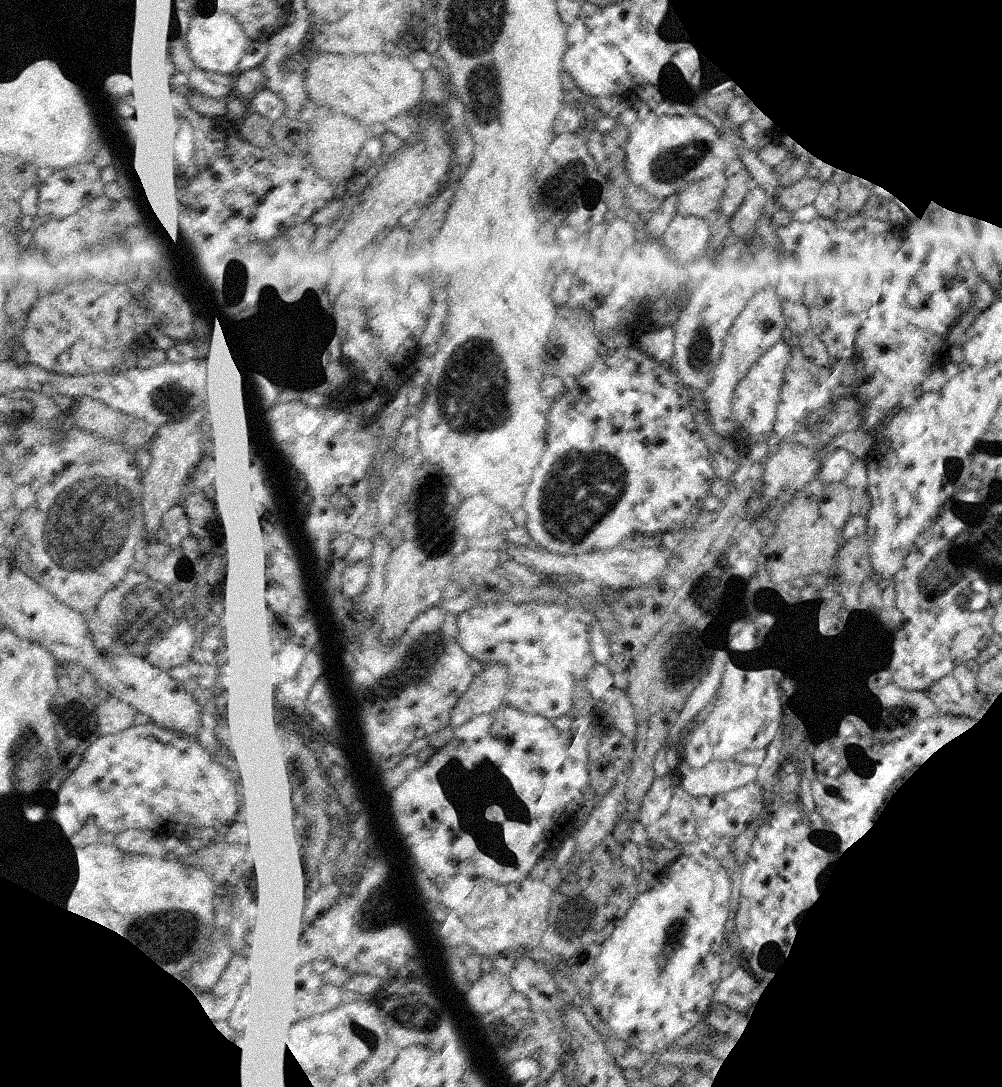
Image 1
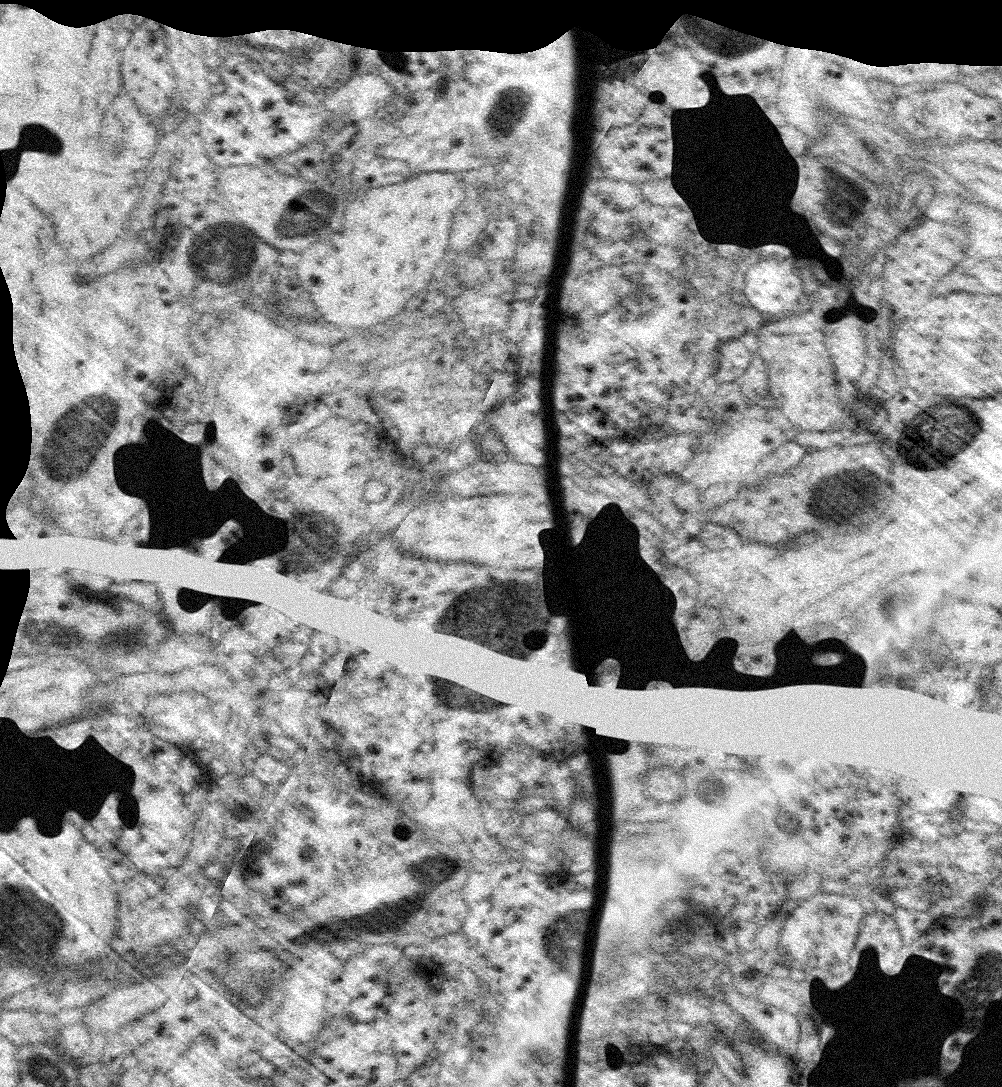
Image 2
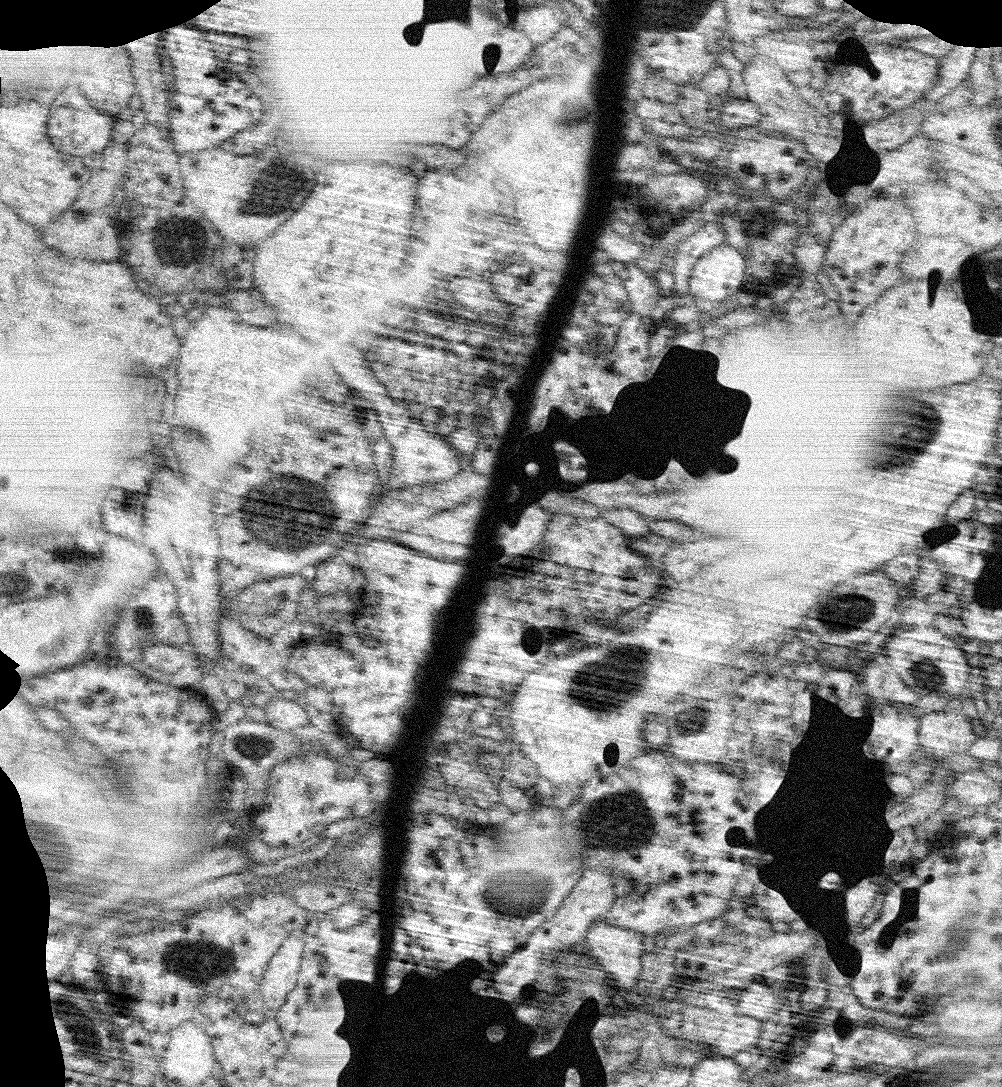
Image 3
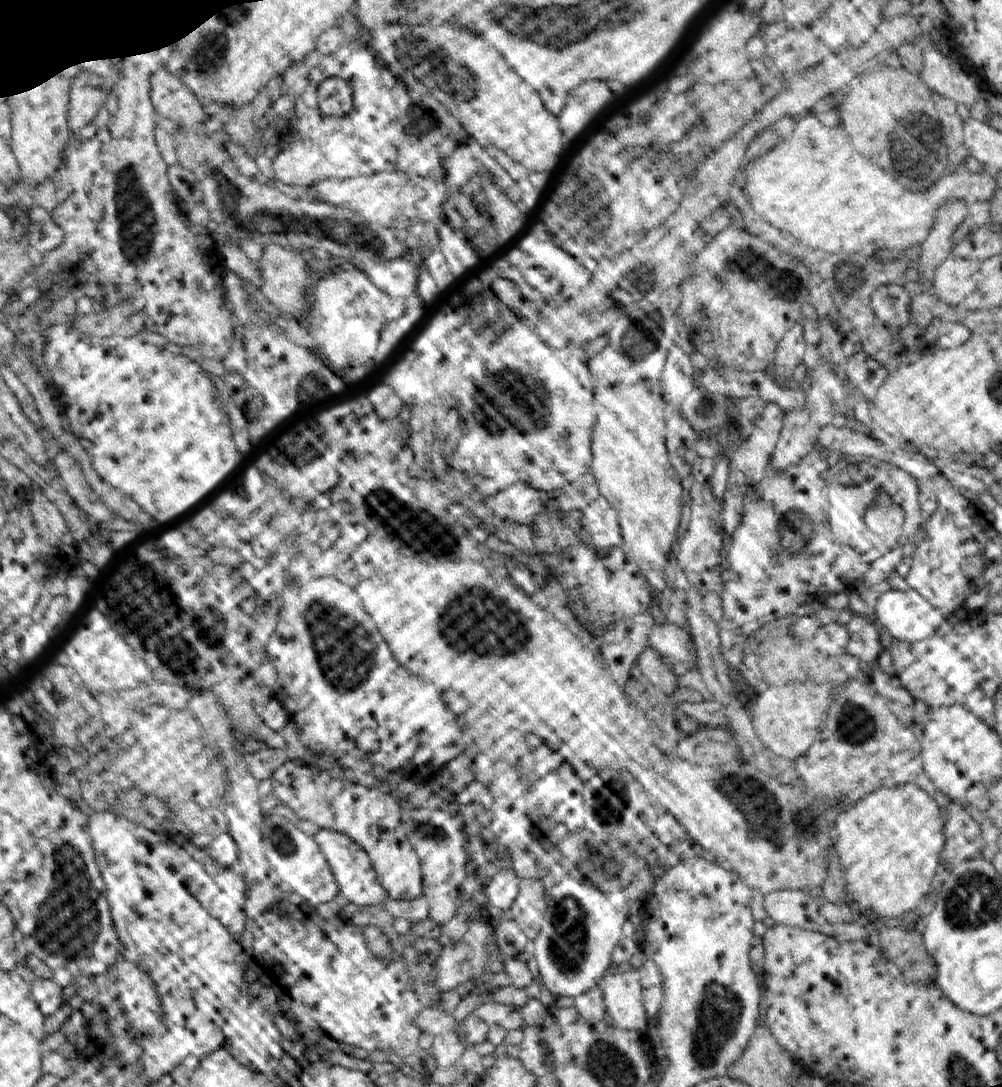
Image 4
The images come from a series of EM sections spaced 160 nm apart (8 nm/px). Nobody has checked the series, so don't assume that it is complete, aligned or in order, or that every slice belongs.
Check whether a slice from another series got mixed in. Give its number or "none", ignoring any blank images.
none

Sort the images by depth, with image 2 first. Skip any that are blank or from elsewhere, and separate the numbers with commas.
2, 3, 1, 4

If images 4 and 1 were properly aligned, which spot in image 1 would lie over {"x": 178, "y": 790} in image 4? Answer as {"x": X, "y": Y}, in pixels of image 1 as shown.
{"x": 815, "y": 517}

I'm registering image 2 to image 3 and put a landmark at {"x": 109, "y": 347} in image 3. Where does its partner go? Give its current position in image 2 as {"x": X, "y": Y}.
{"x": 148, "y": 354}

